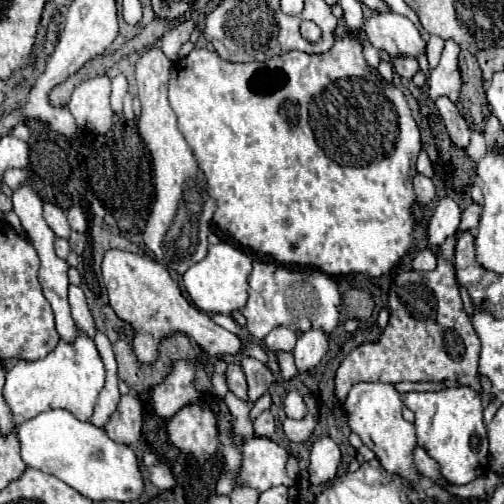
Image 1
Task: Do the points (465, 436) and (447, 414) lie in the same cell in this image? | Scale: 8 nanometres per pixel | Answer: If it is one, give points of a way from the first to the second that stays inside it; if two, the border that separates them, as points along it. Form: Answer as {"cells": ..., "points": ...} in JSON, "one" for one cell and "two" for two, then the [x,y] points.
{"cells":"one","points":[[454,426]]}

